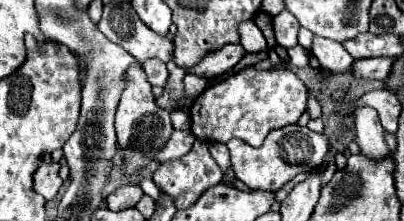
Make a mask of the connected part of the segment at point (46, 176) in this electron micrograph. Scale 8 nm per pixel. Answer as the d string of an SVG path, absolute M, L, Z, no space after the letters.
M51 162L51 164L41 164L33 176L33 188L37 194L41 194L45 200L53 200L55 194L61 188L61 178L59 178L59 164Z

